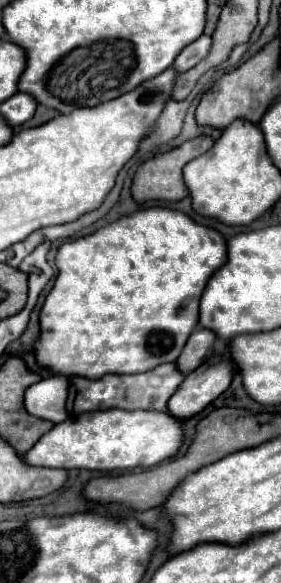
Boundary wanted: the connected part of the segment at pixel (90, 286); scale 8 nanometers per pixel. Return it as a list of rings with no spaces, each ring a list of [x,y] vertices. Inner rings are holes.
[[[148,207],[148,209],[138,209],[132,215],[120,217],[104,227],[100,227],[98,231],[94,231],[88,237],[80,237],[74,241],[66,241],[58,253],[56,253],[56,267],[58,267],[58,277],[56,283],[52,287],[52,291],[48,293],[42,313],[40,313],[40,339],[36,341],[34,349],[36,349],[36,359],[42,367],[50,367],[54,373],[60,375],[82,375],[88,379],[98,379],[106,373],[144,373],[150,371],[156,365],[162,363],[174,363],[182,351],[182,347],[186,345],[190,333],[194,331],[194,327],[198,325],[198,303],[202,297],[202,291],[210,279],[210,275],[214,271],[218,271],[218,267],[222,267],[226,263],[226,239],[214,229],[214,227],[206,227],[196,223],[194,219],[190,219],[186,213],[176,211],[176,209],[168,209],[168,207]]]

